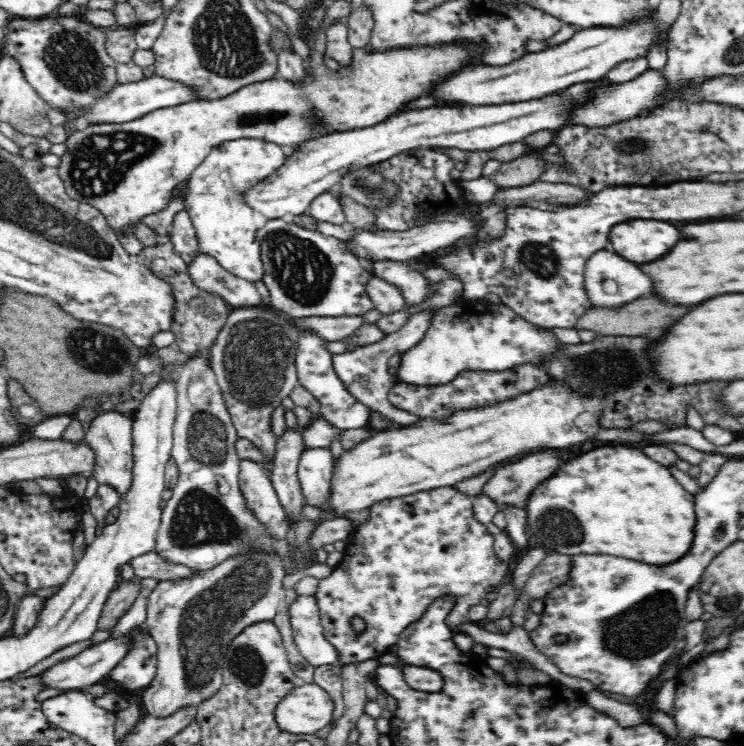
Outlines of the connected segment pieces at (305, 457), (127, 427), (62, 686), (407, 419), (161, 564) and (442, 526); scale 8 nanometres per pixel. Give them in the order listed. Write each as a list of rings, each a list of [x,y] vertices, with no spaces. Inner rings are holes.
[[[328,447],[306,448],[300,455],[297,475],[305,504],[318,508],[326,504],[331,487],[334,456]]]
[[[107,406],[105,411],[98,413],[90,422],[85,432],[83,443],[93,450],[95,456],[94,475],[98,484],[106,483],[120,491],[120,496],[132,484],[133,467],[133,420],[127,413],[113,410]]]
[[[127,634],[122,638],[109,638],[108,640],[87,647],[77,655],[49,667],[39,674],[39,680],[44,689],[74,691],[75,689],[87,688],[96,684],[109,674],[109,670],[126,654],[129,649]]]
[[[423,310],[410,317],[406,324],[393,334],[386,335],[386,338],[362,347],[356,347],[353,351],[344,351],[341,354],[331,356],[331,363],[338,377],[342,382],[343,387],[350,392],[358,403],[364,405],[366,409],[373,412],[378,412],[384,417],[387,417],[395,425],[407,425],[416,422],[421,417],[416,417],[405,410],[397,408],[389,401],[390,388],[392,388],[392,381],[388,377],[388,360],[396,354],[406,352],[410,348],[414,348],[415,344],[422,341],[422,338],[428,332],[430,326],[429,316],[431,310]]]
[[[154,551],[130,559],[127,564],[134,571],[137,578],[155,578],[160,580],[187,577],[198,570],[186,568],[181,564],[164,562]]]
[[[438,488],[438,490],[430,490],[430,492],[418,492],[404,498],[394,498],[394,500],[384,500],[384,502],[374,504],[369,508],[367,518],[361,523],[357,524],[353,531],[349,534],[349,539],[346,540],[346,545],[343,549],[342,560],[340,563],[332,568],[331,573],[326,578],[320,579],[315,597],[320,609],[321,623],[323,624],[323,631],[325,639],[336,649],[339,664],[348,666],[348,664],[356,664],[364,662],[368,659],[376,659],[383,654],[389,652],[389,649],[398,645],[399,636],[412,624],[416,624],[418,620],[422,620],[424,612],[428,610],[429,604],[439,596],[456,595],[456,604],[454,610],[448,614],[445,624],[448,625],[451,632],[462,632],[462,626],[472,622],[469,618],[469,610],[474,604],[480,604],[482,598],[493,589],[498,589],[504,583],[509,582],[511,578],[510,564],[504,559],[498,557],[498,553],[494,551],[495,536],[488,531],[488,528],[483,522],[478,521],[474,517],[473,497],[462,493],[456,488]],[[354,618],[363,619],[363,629],[356,631],[352,620]]]

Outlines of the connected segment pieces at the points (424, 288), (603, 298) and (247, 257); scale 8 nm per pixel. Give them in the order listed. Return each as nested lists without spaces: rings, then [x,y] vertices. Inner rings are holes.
[[[385,261],[374,263],[373,266],[374,277],[396,287],[402,293],[405,305],[408,308],[420,306],[422,302],[429,298],[433,282],[424,278],[412,268],[408,268],[406,263]]]
[[[602,249],[594,252],[585,266],[585,288],[588,292],[589,300],[593,306],[618,307],[630,300],[636,300],[652,290],[650,280],[628,260],[620,258],[618,254],[606,252]]]
[[[258,139],[229,140],[219,144],[206,156],[202,164],[199,164],[187,178],[186,186],[183,189],[183,210],[190,217],[198,252],[212,255],[227,272],[252,283],[262,280],[264,268],[261,248],[255,240],[258,226],[254,221],[254,209],[246,201],[246,192],[250,192],[254,186],[260,184],[270,174],[274,174],[285,163],[286,151],[286,148],[275,142]]]

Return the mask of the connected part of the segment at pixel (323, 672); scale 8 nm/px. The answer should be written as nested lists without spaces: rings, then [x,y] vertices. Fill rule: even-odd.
[[[336,664],[322,665],[315,667],[314,682],[325,689],[329,693],[329,697],[333,700],[333,713],[331,722],[335,722],[333,726],[342,716],[344,716],[345,704],[343,699],[343,680],[342,666]]]

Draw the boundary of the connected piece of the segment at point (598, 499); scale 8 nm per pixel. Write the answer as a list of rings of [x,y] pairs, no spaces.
[[[626,446],[624,448],[604,448],[604,450],[596,450],[596,452],[584,454],[584,456],[576,458],[576,460],[568,460],[558,472],[554,472],[550,478],[540,482],[527,496],[523,509],[526,511],[526,530],[531,541],[540,542],[547,553],[560,553],[571,556],[608,554],[608,556],[622,556],[622,558],[630,558],[630,560],[642,560],[642,562],[648,562],[648,564],[668,564],[668,562],[678,560],[680,556],[684,556],[688,552],[688,548],[692,544],[694,522],[696,522],[694,520],[695,495],[688,492],[679,482],[676,482],[672,475],[668,474],[666,468],[666,465],[662,466],[657,460],[646,455],[642,448],[634,446],[632,448],[626,448]]]

